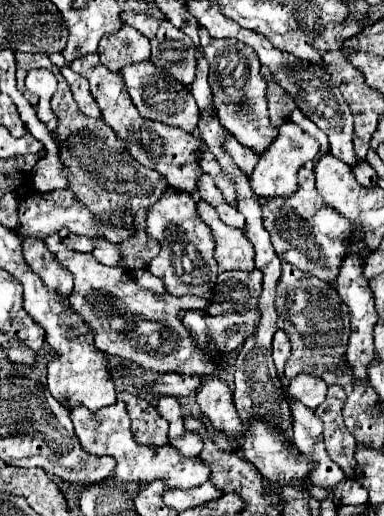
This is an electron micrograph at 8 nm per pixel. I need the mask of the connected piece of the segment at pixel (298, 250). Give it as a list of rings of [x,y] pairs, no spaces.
[[[301,168],[299,190],[293,196],[263,202],[263,226],[271,234],[273,248],[279,258],[297,268],[307,268],[305,272],[317,276],[319,280],[337,280],[343,258],[347,254],[347,240],[353,234],[353,226],[341,212],[325,204],[317,192],[313,170]]]

